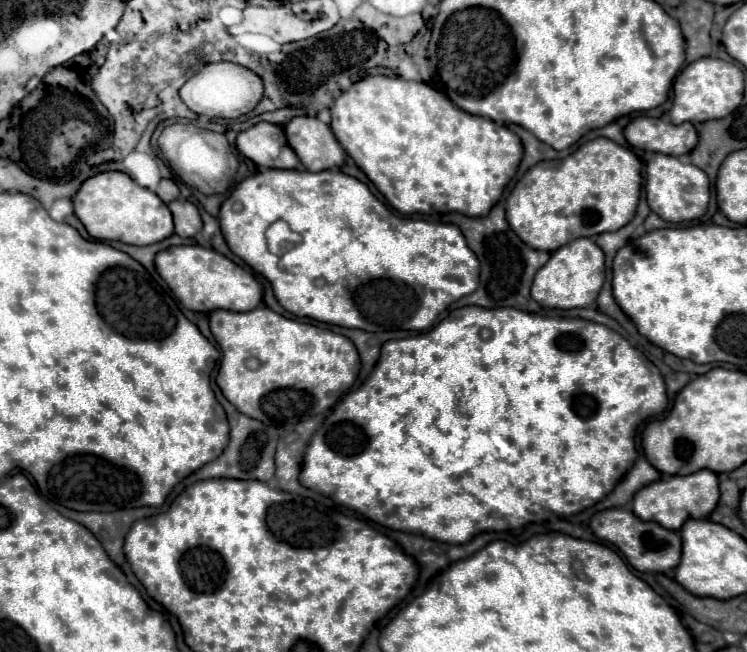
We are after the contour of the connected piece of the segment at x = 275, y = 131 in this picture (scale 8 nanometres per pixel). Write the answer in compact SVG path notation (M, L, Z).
M258 122L240 132L236 148L258 168L300 168L296 152L292 152L284 130L276 124Z

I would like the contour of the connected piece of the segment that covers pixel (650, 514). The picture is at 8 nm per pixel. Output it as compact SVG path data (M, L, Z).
M710 470L690 476L668 476L640 488L634 496L632 510L640 520L652 520L668 530L680 530L688 518L708 518L720 500L718 476Z

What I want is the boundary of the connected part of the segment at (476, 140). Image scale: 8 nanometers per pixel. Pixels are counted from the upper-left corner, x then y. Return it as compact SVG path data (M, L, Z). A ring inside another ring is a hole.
M370 76L354 82L334 100L330 126L342 148L400 214L460 212L464 216L486 216L514 178L524 154L520 138L509 127L468 114L432 86L408 82L400 76Z

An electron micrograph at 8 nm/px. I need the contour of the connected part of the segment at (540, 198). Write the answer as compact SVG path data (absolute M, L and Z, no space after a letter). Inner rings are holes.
M596 138L566 160L532 166L506 200L508 224L524 244L546 252L554 252L582 236L596 238L598 234L620 230L636 214L642 186L640 168L642 164L632 150L608 138Z

